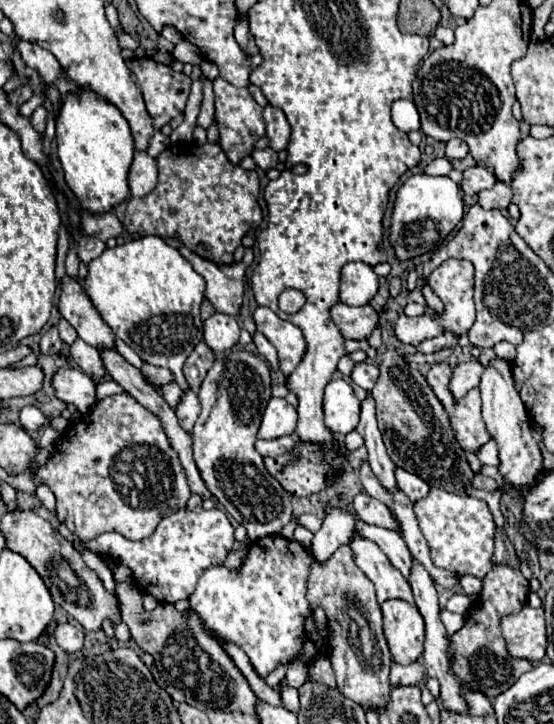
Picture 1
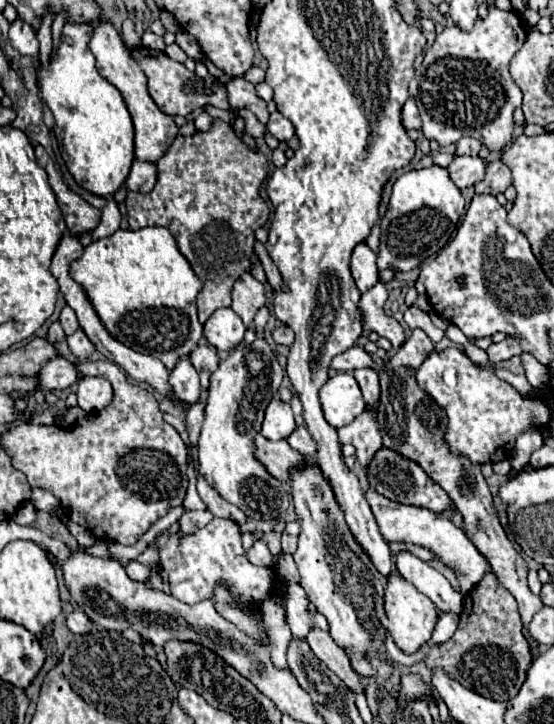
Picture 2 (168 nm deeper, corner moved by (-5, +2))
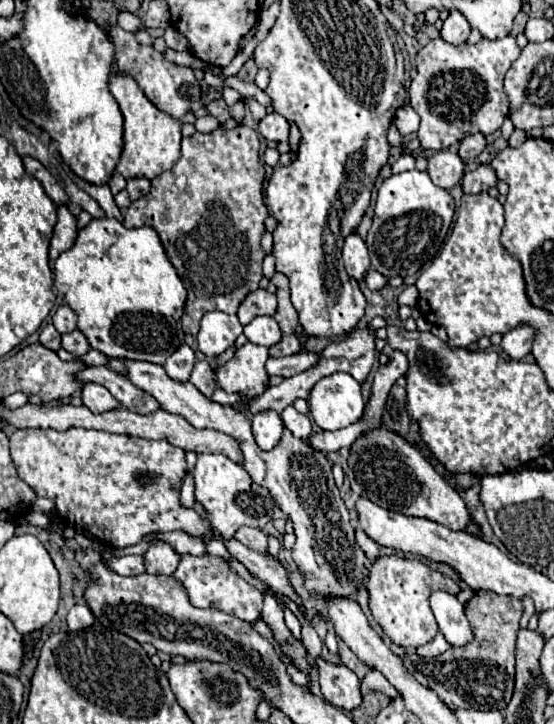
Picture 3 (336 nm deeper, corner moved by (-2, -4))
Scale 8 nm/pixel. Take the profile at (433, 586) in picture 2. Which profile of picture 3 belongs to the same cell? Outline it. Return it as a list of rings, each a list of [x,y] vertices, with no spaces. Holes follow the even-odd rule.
[[[437,590],[437,592],[431,592],[429,600],[431,600],[431,610],[439,624],[439,630],[445,634],[447,642],[451,646],[467,644],[473,638],[473,634],[465,618],[463,604],[457,600],[457,596]]]

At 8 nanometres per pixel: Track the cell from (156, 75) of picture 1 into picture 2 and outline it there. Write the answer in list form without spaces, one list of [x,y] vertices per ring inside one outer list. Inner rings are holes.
[[[144,46],[132,48],[132,58],[144,70],[144,74],[148,78],[148,92],[162,112],[166,112],[170,116],[178,116],[178,114],[188,116],[196,108],[202,108],[202,106],[208,104],[208,94],[206,94],[204,80],[198,78],[194,72],[190,72],[184,64],[174,62],[164,52],[154,52],[154,50],[144,48]]]

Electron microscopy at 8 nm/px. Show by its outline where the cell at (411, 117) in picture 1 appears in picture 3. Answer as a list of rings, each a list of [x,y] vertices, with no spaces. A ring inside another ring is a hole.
[[[411,106],[399,108],[397,114],[395,114],[395,126],[397,126],[397,130],[403,136],[407,136],[411,132],[417,132],[417,128],[419,128],[419,116],[417,116],[417,112]]]

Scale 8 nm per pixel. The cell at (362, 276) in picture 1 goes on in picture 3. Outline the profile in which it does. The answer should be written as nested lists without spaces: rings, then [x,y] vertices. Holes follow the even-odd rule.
[[[351,234],[351,236],[345,240],[343,260],[345,260],[345,270],[347,270],[347,274],[349,274],[351,278],[355,278],[357,282],[365,280],[371,262],[369,262],[367,246],[365,246],[365,242],[361,240],[359,234]]]

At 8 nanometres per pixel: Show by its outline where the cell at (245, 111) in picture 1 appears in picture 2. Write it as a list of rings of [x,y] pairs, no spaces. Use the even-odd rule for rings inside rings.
[[[232,78],[228,84],[228,100],[232,108],[248,108],[256,114],[256,118],[266,124],[268,122],[268,108],[266,102],[256,94],[254,84],[240,80],[240,78]]]

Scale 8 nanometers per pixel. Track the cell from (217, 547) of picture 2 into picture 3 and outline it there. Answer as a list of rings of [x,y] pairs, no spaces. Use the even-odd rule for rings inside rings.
[[[209,552],[203,556],[187,554],[179,562],[179,568],[175,570],[173,576],[183,584],[189,604],[193,604],[195,608],[215,608],[215,610],[223,610],[251,622],[259,620],[261,616],[263,592],[251,586],[247,580],[243,580],[235,570],[231,570],[229,562],[221,556],[213,556]]]

